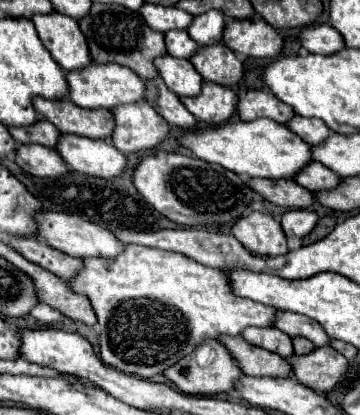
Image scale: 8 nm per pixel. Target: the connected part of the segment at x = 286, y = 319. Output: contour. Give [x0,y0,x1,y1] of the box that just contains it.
[276,312,332,346]

